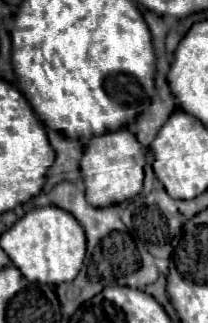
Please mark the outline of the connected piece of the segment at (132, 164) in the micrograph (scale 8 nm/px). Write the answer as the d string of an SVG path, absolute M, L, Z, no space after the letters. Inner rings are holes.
M128 130L90 138L80 160L80 172L86 184L86 202L90 202L90 206L112 206L138 196L144 180L144 164L146 156L142 152L142 144Z

